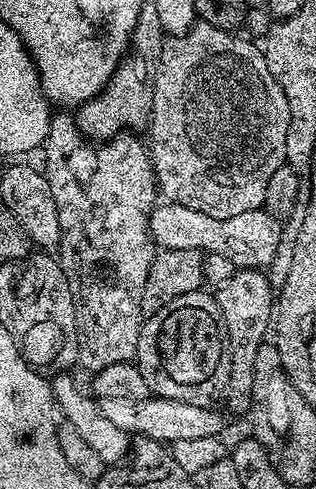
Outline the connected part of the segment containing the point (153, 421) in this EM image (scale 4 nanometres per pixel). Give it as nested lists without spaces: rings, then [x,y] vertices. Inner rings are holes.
[[[156,396],[124,398],[123,400],[102,398],[99,405],[103,416],[107,420],[111,420],[111,424],[115,424],[115,428],[123,428],[123,432],[127,432],[130,436],[150,438],[162,444],[172,444],[179,440],[216,438],[222,433],[220,430],[225,426],[226,415],[220,409],[196,407],[194,404]]]

